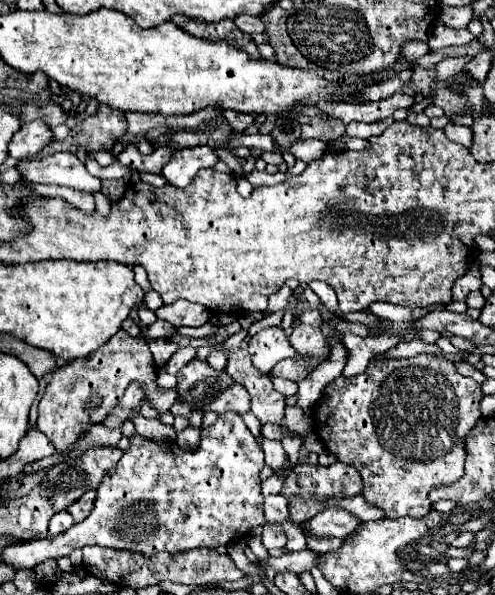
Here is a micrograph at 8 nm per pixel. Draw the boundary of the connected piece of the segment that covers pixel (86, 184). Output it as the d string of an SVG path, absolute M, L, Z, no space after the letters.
M54 153L42 159L20 161L20 171L32 183L64 185L90 195L102 191L102 179L90 175L84 163L72 153Z

